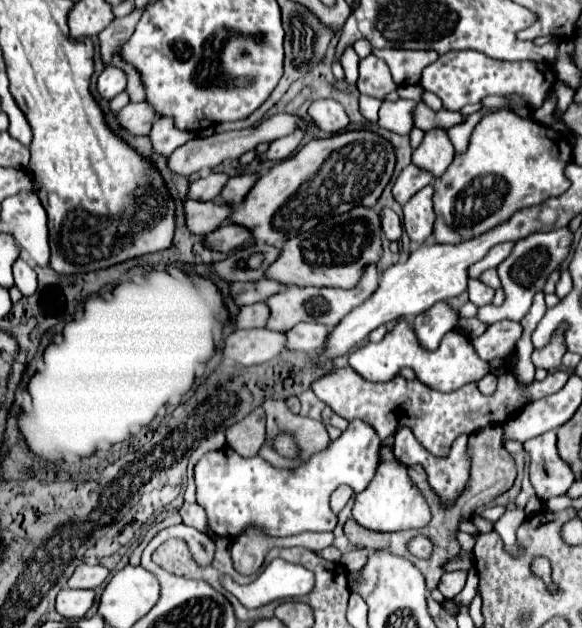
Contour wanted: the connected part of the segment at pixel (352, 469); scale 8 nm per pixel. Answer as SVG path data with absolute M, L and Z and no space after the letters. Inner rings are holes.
M351 420L349 428L341 432L337 440L331 440L331 448L313 454L307 462L303 462L293 470L275 468L261 456L243 458L233 448L223 446L219 450L207 452L195 464L197 504L205 508L209 528L219 536L237 537L251 526L259 528L261 532L265 532L265 536L271 536L271 538L295 536L301 532L331 532L337 524L337 516L329 508L329 496L339 484L347 484L355 492L365 490L379 466L379 448L381 448L381 440L377 438L375 430L371 426L365 426L365 422L361 420Z

